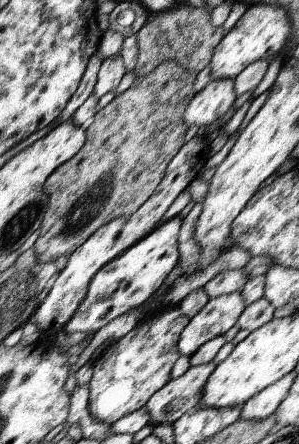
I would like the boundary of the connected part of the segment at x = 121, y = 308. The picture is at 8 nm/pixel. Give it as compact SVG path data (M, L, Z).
M179 217L166 221L144 239L135 242L128 251L101 267L101 270L91 279L89 291L83 303L79 305L77 313L73 313L73 319L65 323L63 332L96 333L116 317L145 304L161 288L167 275L179 262L177 245L181 227L182 220Z

